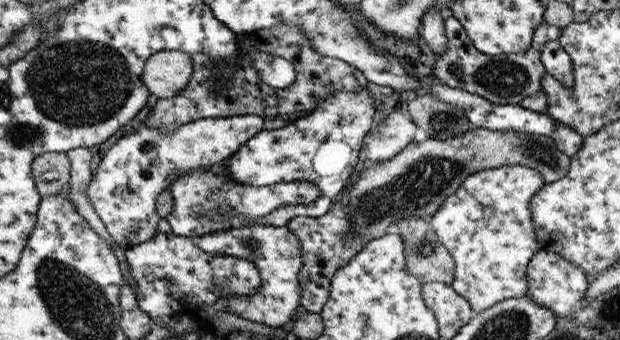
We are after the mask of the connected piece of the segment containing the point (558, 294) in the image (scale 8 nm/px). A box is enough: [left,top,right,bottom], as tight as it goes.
[528,250,589,318]

